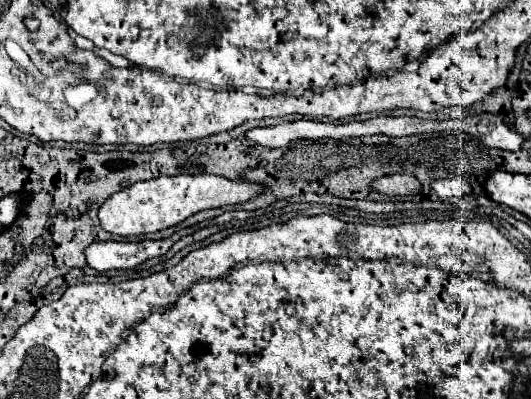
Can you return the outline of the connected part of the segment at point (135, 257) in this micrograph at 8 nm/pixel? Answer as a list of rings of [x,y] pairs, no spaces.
[[[169,237],[159,241],[137,241],[137,243],[123,243],[123,241],[99,241],[87,247],[85,257],[87,265],[99,273],[111,269],[133,269],[139,263],[159,257],[167,253]]]

